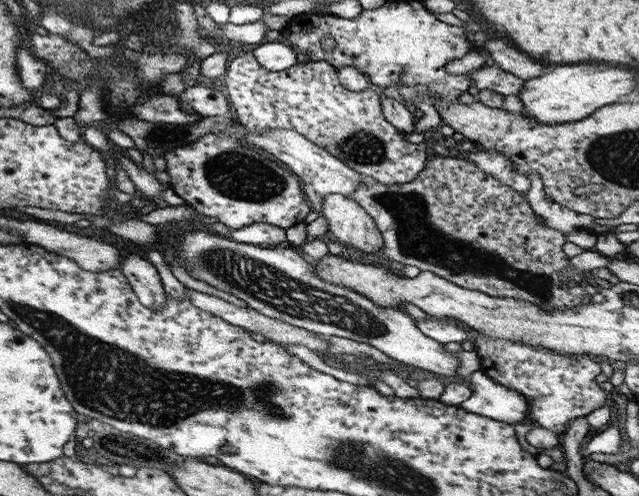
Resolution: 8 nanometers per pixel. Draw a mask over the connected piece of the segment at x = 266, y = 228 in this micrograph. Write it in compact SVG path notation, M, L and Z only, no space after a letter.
M255 222L235 230L229 228L229 236L235 242L261 246L276 244L277 247L282 247L286 243L285 229L263 222Z

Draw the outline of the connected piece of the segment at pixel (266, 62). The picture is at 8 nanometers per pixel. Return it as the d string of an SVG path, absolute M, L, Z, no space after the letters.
M264 41L252 51L255 60L268 72L287 70L295 64L295 50L278 41Z

